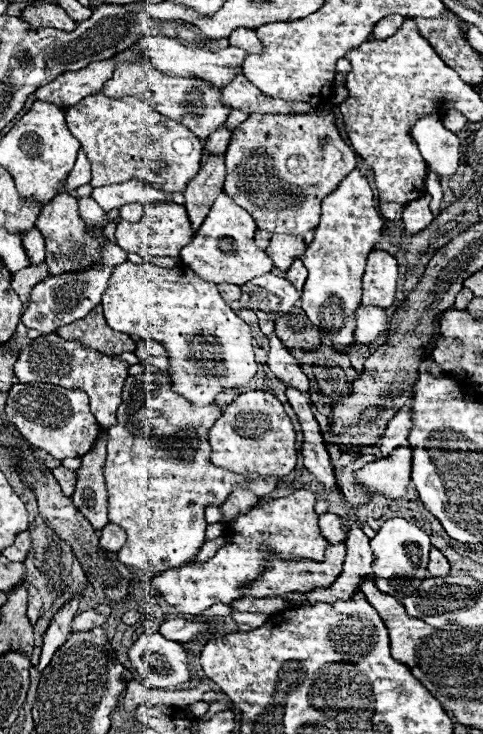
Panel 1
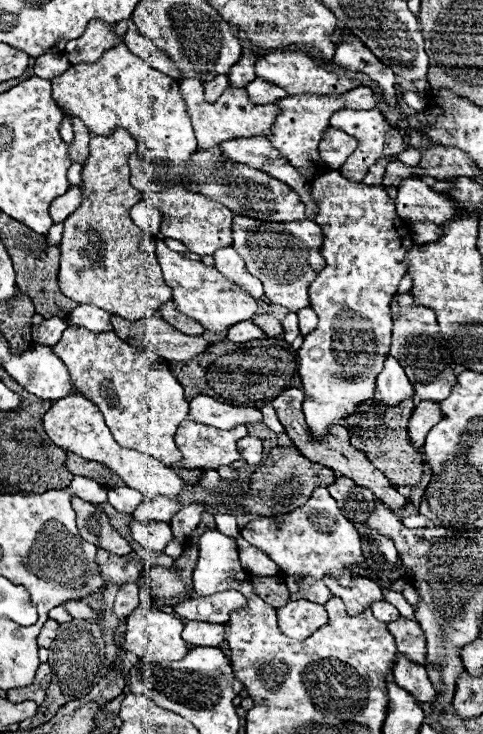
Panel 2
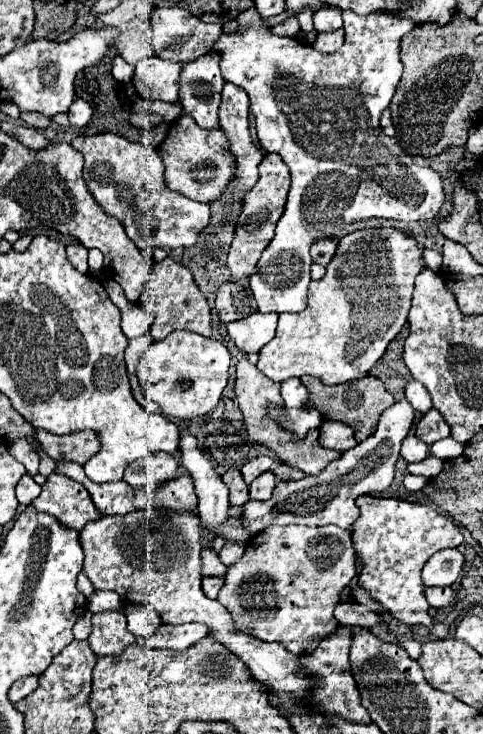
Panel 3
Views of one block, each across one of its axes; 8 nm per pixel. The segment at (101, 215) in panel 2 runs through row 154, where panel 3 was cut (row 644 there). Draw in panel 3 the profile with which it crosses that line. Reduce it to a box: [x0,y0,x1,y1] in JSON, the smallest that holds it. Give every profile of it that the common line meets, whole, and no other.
[88,610,136,656]

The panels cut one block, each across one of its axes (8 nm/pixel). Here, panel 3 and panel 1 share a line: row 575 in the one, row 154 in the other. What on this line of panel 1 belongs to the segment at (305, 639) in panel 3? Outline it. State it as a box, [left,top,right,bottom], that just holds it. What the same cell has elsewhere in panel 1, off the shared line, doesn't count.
[224,106,356,236]

